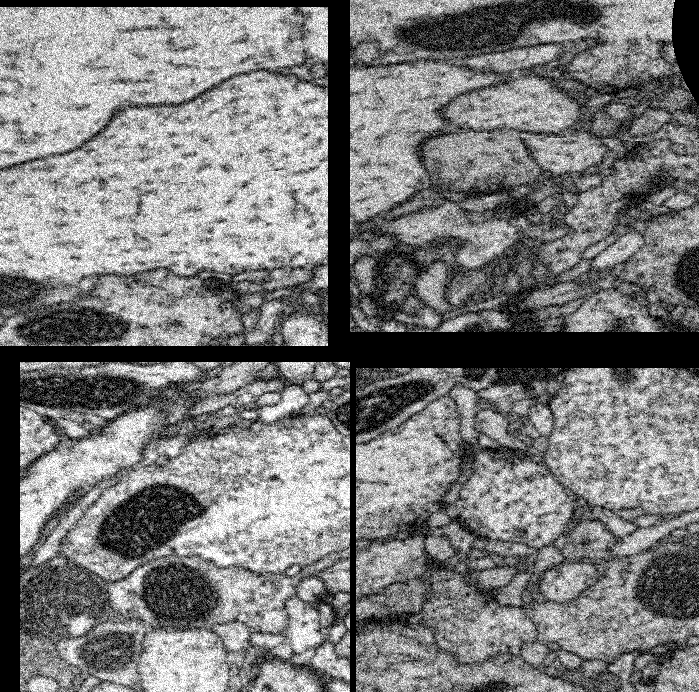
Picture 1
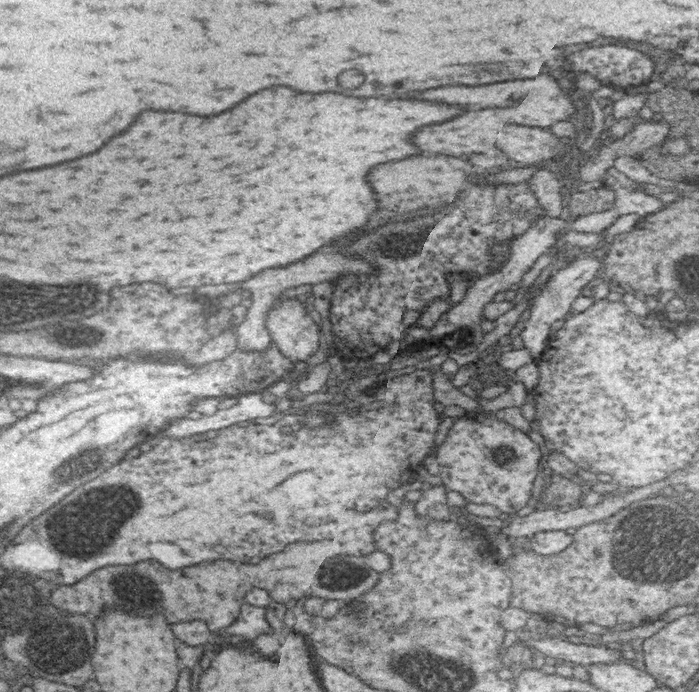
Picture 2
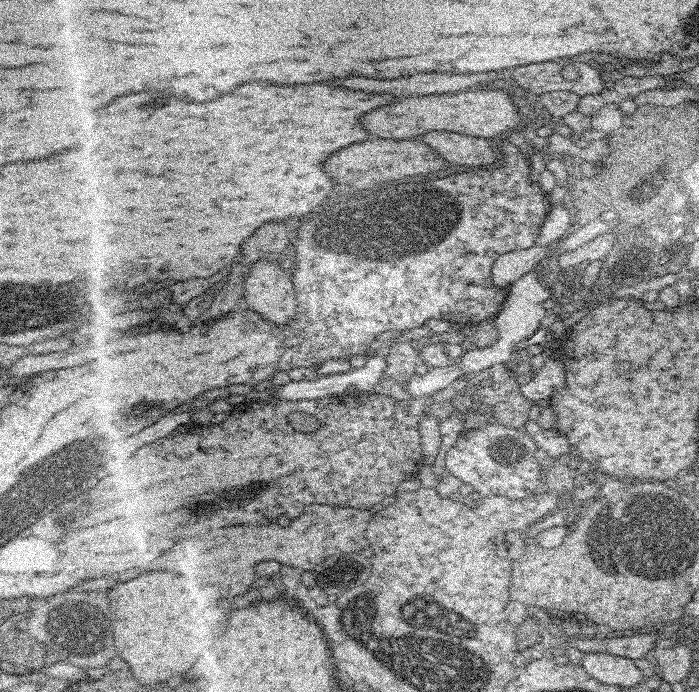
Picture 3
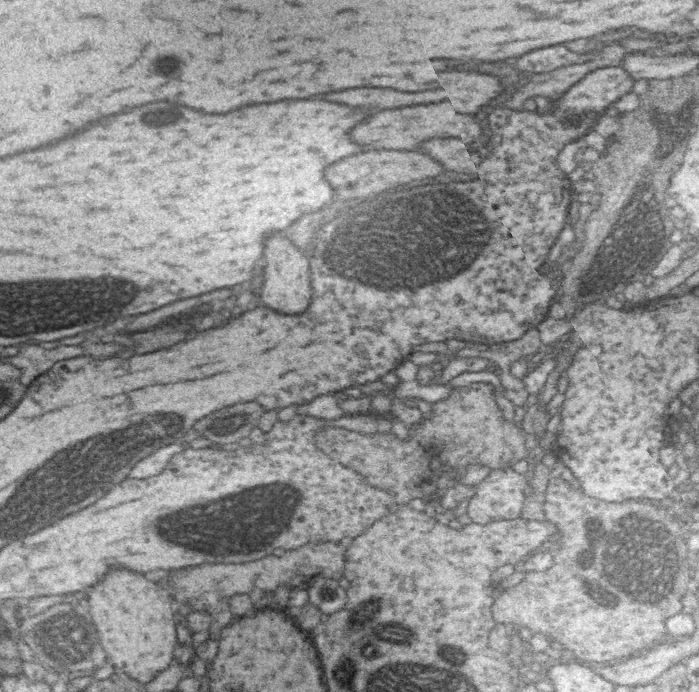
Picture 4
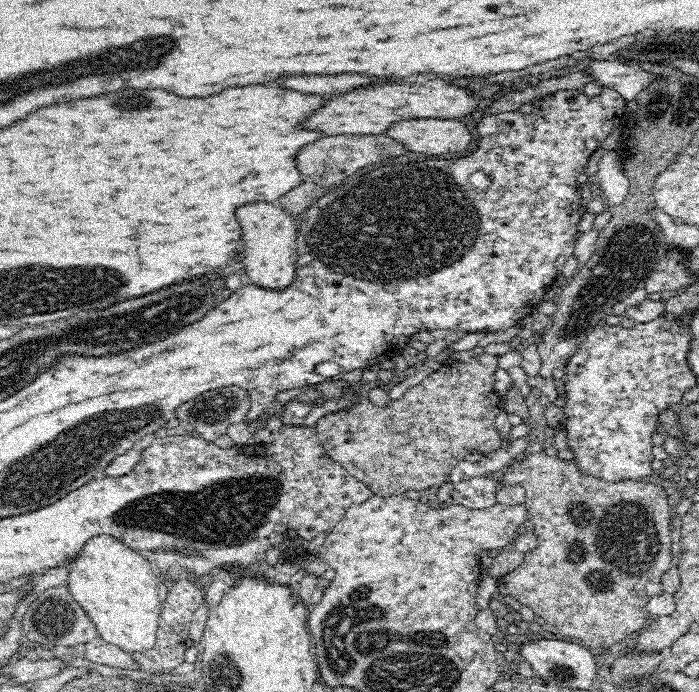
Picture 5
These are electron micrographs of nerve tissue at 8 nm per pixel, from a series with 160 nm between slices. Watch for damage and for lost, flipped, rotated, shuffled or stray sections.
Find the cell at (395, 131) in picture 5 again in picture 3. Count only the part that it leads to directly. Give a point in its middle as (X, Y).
(456, 149)

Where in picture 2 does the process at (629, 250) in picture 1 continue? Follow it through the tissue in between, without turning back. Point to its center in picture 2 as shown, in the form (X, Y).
(548, 303)

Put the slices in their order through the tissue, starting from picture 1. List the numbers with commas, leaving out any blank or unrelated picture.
1, 2, 3, 4, 5

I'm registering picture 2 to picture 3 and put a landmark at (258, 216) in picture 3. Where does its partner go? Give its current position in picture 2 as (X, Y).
(269, 230)

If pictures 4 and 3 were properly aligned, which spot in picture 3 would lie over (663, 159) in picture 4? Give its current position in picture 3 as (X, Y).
(653, 174)

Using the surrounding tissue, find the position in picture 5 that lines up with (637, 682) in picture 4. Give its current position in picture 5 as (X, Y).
(629, 668)

